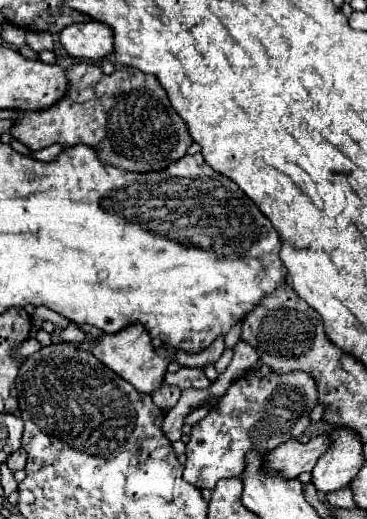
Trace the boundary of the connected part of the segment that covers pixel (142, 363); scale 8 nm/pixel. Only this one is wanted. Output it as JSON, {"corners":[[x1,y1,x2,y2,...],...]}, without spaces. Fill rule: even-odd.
{"corners":[[130,325,130,327,118,331,114,335,102,335,96,341,92,353,106,367,110,367,114,373,118,373,122,379,126,379,138,391,142,391,146,395,152,395,164,383,164,375,166,375,168,361,156,353,150,335,140,325]]}

